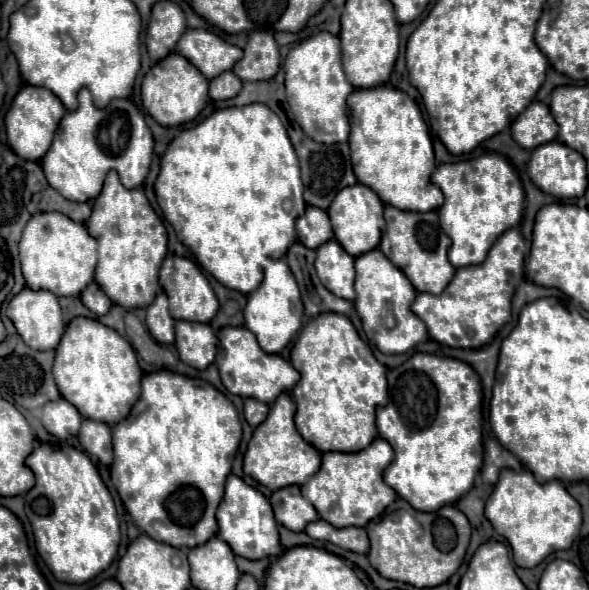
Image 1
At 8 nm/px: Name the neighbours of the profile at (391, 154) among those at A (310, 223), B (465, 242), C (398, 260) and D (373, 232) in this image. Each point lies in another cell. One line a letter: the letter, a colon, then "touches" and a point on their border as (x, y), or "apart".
A: apart
B: touches (437, 187)
C: touches (409, 211)
D: touches (373, 191)

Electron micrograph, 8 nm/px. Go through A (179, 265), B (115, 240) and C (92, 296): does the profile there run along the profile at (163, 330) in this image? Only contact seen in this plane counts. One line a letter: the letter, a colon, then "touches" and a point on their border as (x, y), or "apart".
A: touches (168, 304)
B: touches (152, 300)
C: apart

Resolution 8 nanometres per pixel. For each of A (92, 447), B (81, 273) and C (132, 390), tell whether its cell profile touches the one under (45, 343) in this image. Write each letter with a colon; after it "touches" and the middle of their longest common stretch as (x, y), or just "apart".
A: apart
B: touches (42, 289)
C: touches (61, 337)

